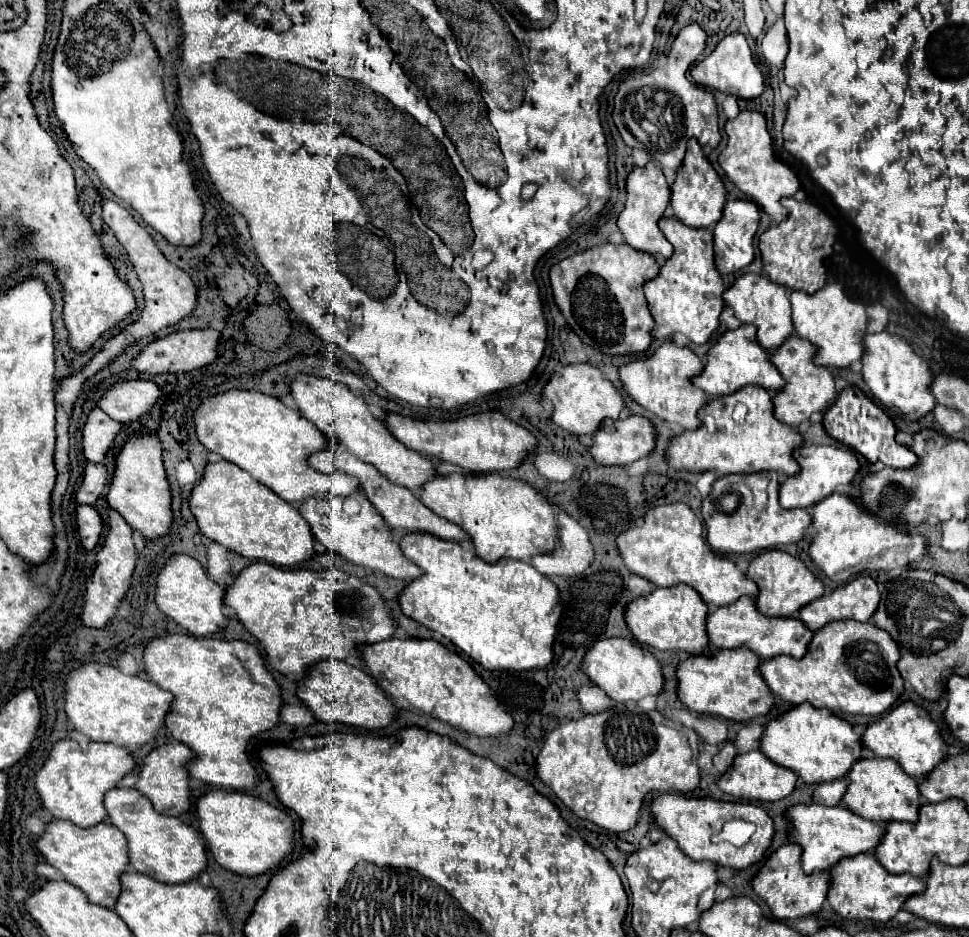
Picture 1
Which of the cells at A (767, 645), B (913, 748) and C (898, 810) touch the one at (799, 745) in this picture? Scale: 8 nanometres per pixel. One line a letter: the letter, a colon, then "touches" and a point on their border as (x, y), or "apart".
A: apart
B: touches (862, 744)
C: touches (854, 763)

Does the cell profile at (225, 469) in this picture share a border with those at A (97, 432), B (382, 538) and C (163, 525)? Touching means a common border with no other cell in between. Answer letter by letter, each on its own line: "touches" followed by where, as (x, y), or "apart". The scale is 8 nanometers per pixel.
A: apart
B: touches (307, 522)
C: apart

